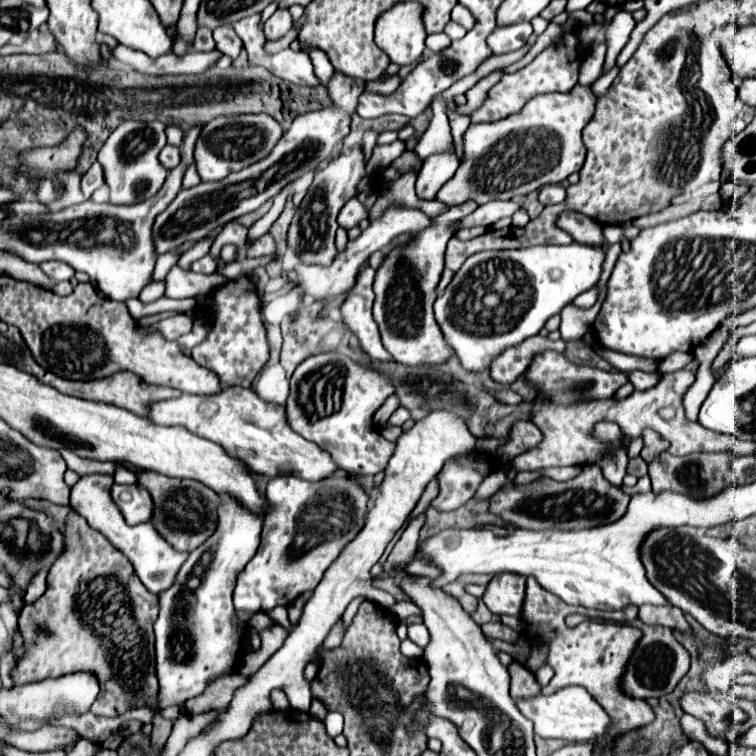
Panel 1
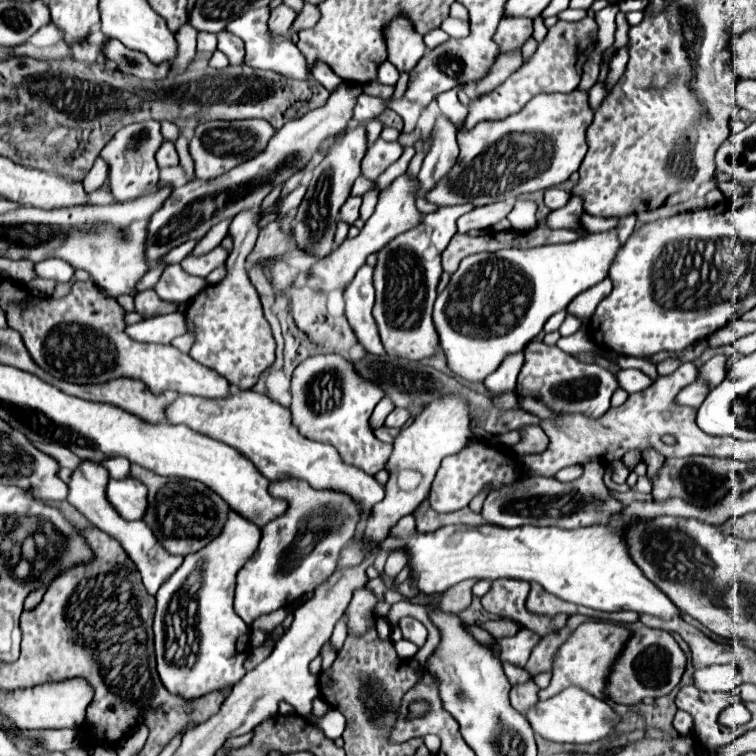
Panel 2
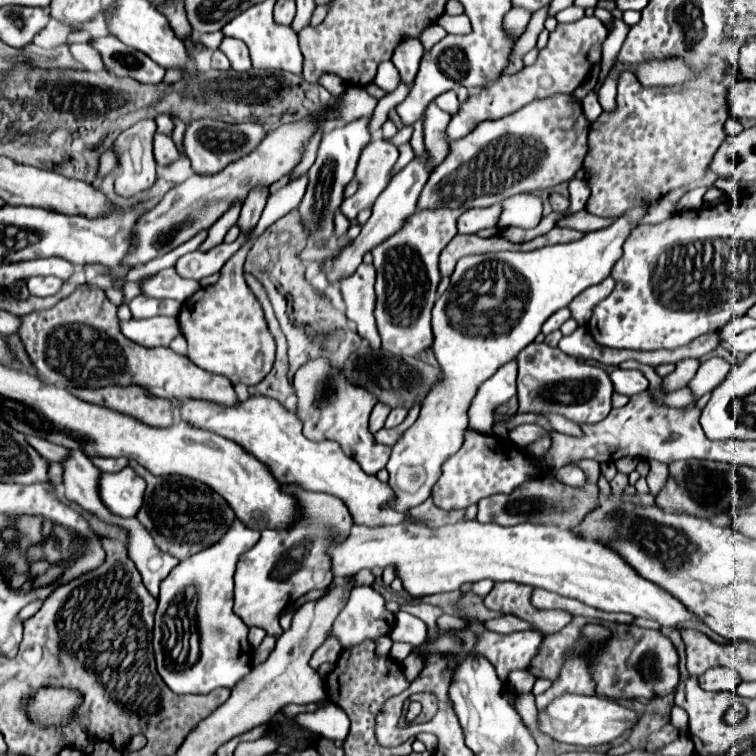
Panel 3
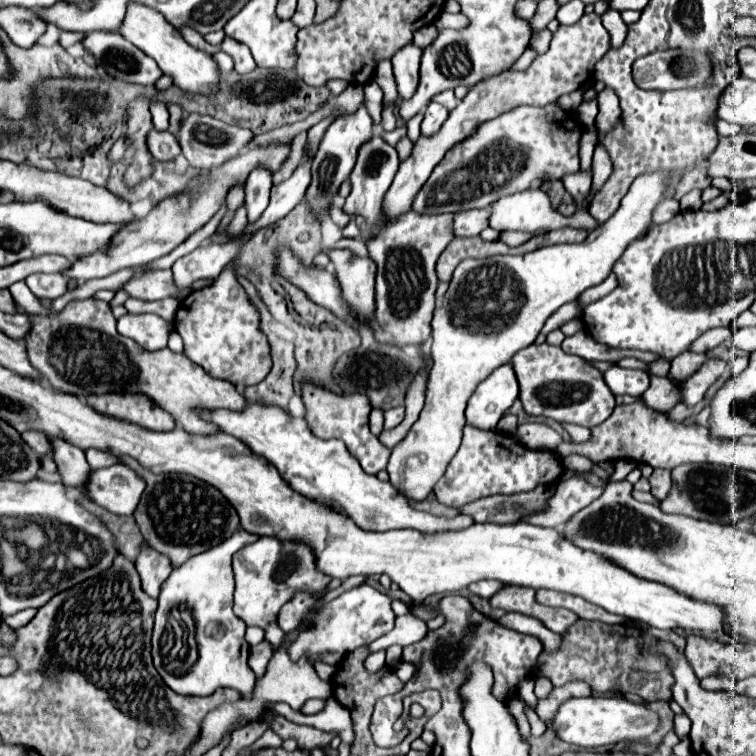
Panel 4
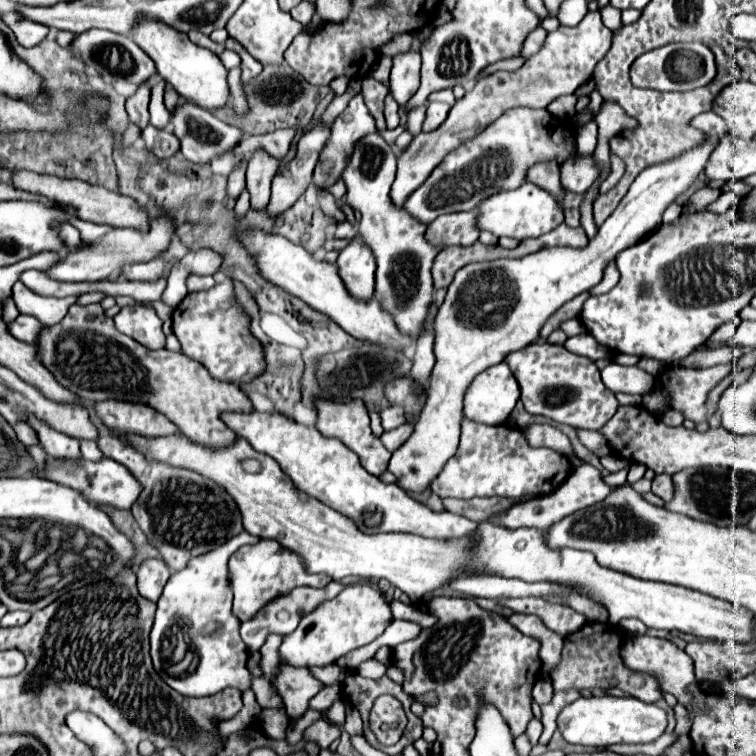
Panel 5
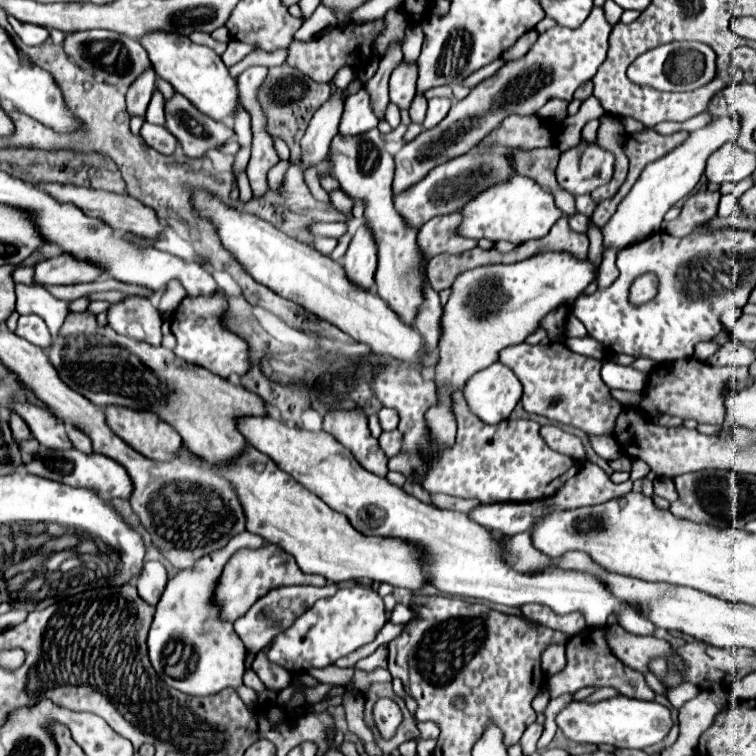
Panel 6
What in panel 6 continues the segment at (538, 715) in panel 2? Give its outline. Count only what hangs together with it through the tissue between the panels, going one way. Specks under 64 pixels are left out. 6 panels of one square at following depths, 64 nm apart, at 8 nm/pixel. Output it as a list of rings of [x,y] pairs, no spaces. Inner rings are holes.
[[[616,696],[600,702],[574,700],[556,716],[558,728],[564,736],[578,744],[612,744],[618,748],[646,748],[660,742],[672,728],[670,710],[658,702],[644,702],[626,696]]]

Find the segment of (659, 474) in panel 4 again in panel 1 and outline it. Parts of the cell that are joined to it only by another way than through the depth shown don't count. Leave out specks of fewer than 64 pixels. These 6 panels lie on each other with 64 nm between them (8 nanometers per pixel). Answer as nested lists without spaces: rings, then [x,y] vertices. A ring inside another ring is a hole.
[[[652,429],[644,430],[642,436],[644,446],[640,456],[648,463],[670,446],[670,443],[667,440],[661,438],[661,436]]]

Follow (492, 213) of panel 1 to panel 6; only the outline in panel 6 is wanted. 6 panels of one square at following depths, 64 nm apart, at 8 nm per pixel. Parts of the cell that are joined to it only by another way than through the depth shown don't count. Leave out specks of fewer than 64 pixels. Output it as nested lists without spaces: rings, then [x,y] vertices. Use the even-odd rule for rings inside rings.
[[[444,214],[444,216],[432,218],[430,222],[426,222],[420,228],[418,244],[420,244],[420,250],[424,252],[426,260],[430,260],[432,256],[442,254],[442,252],[460,254],[478,244],[476,240],[456,236],[456,232],[452,232],[452,228],[456,228],[456,224],[460,224],[460,214]]]

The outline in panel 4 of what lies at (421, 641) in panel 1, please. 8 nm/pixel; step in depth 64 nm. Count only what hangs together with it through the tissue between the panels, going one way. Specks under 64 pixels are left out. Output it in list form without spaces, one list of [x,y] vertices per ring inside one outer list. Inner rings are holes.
[[[404,614],[404,616],[398,616],[396,618],[396,626],[384,634],[382,638],[374,640],[370,644],[370,652],[376,652],[376,650],[382,650],[382,648],[388,648],[392,644],[400,644],[400,646],[410,646],[414,642],[418,642],[420,638],[424,638],[428,632],[428,626],[424,620],[412,616],[412,614]]]

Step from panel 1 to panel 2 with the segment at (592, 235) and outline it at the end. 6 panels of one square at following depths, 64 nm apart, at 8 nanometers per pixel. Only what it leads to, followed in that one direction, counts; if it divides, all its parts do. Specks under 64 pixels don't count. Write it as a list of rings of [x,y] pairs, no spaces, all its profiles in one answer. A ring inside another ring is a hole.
[[[572,196],[570,202],[560,208],[550,212],[548,216],[548,226],[550,228],[566,228],[578,232],[578,236],[584,236],[584,228],[580,228],[580,216],[582,216],[582,200],[578,196]]]

